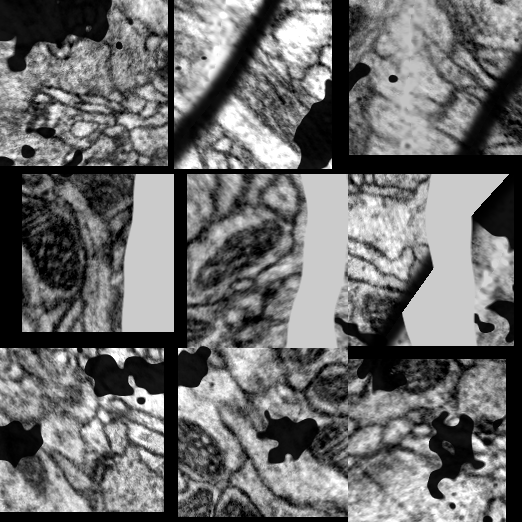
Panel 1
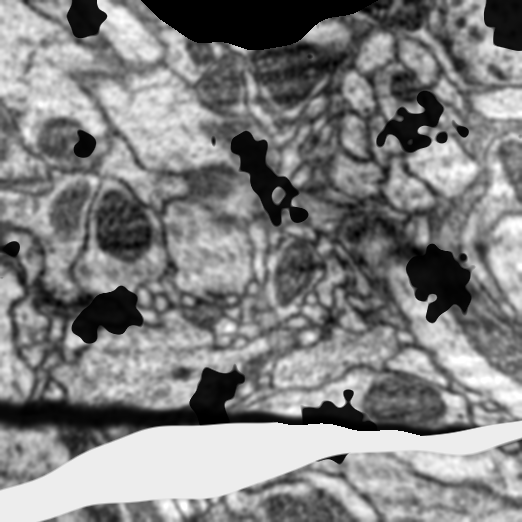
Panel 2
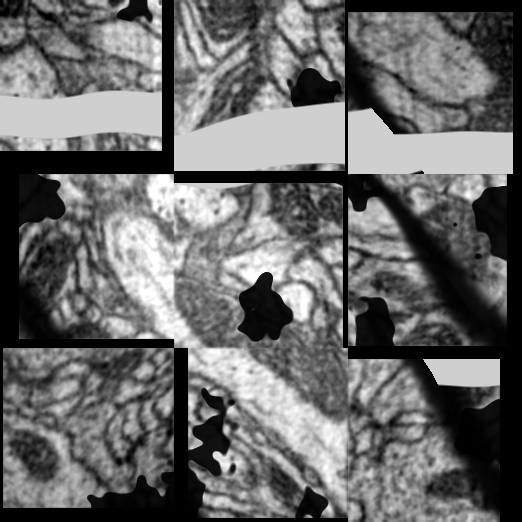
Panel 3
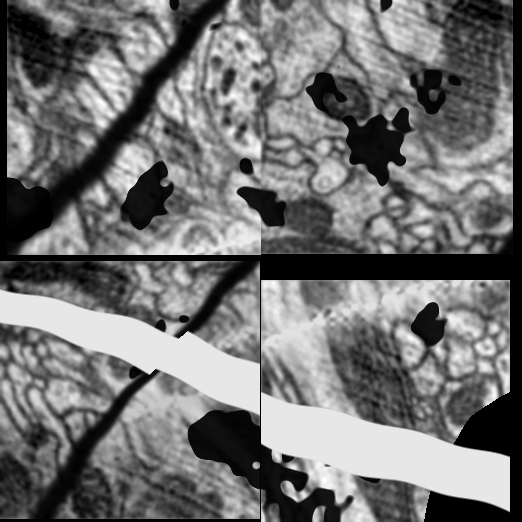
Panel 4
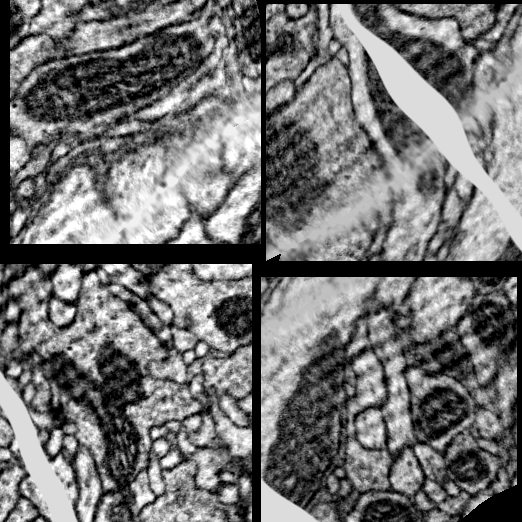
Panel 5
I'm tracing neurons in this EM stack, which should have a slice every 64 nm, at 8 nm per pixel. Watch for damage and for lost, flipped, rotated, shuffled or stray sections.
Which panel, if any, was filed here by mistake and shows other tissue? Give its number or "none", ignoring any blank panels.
none

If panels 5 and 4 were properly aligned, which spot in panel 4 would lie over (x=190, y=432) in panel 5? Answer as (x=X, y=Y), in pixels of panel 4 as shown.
(x=405, y=212)

